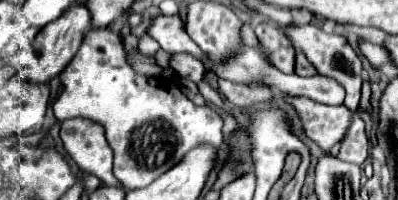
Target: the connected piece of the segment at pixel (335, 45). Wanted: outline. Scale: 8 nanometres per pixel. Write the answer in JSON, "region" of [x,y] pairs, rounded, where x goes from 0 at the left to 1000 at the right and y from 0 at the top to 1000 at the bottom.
{"region":[[[789,120],[724,130],[724,140],[709,140],[709,160],[724,180],[724,200],[734,210],[734,230],[744,250],[759,250],[769,270],[769,290],[779,300],[779,320],[794,340],[799,370],[824,380],[834,400],[849,400],[849,420],[864,430],[864,450],[869,450],[869,530],[879,550],[894,550],[899,510],[905,510],[905,440],[910,440],[910,410],[915,410],[915,360],[910,360],[905,280],[869,210],[869,190],[859,190],[859,180],[824,180],[819,160],[809,160]]]}

